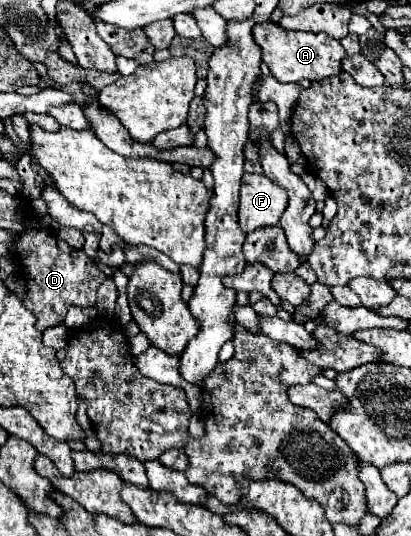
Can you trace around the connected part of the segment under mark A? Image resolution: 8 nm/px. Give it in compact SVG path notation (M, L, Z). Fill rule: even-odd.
M274 22L256 24L252 28L252 34L258 46L262 48L262 60L280 82L300 82L304 78L314 82L314 80L338 76L338 72L342 72L342 58L346 56L346 52L338 40L326 34L290 32L280 28L280 24L274 24Z

